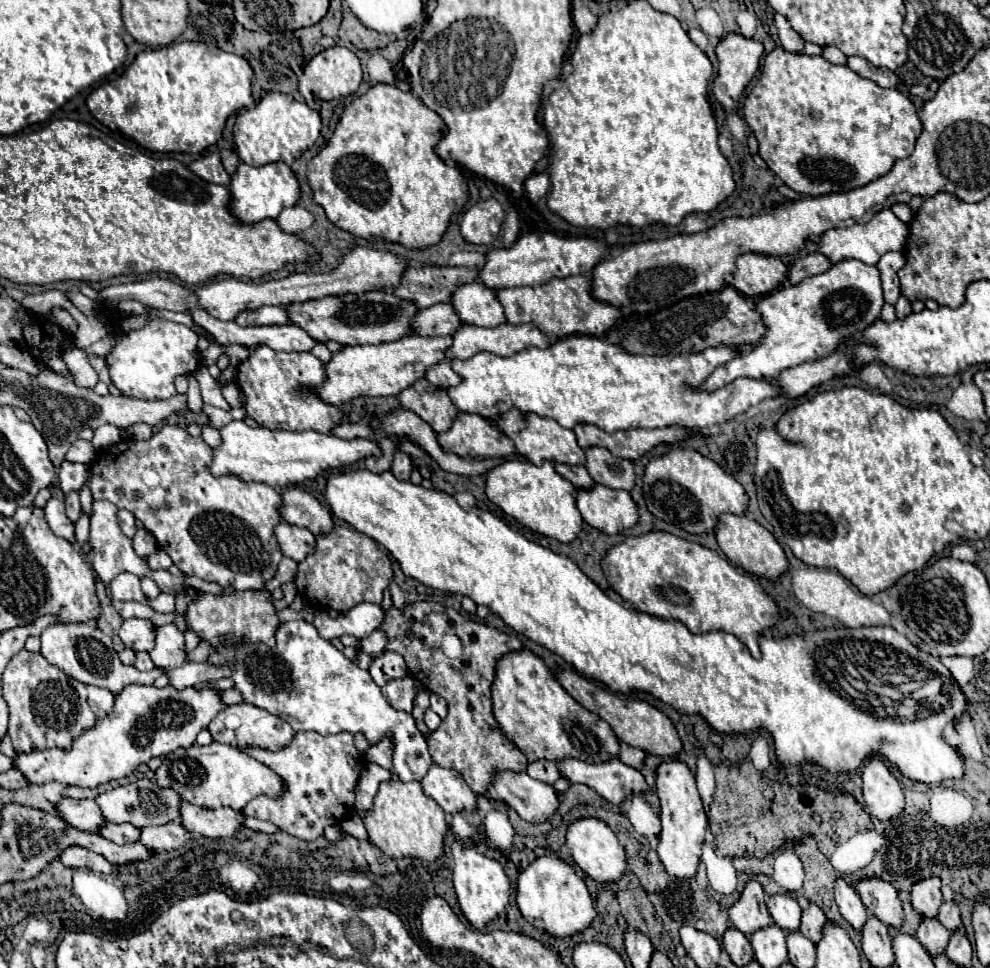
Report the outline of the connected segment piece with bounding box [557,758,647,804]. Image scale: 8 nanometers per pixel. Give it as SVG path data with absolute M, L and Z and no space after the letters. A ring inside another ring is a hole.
M617 758L601 762L601 764L587 764L581 760L557 760L559 772L571 784L587 784L599 796L607 798L613 804L621 804L629 794L645 792L647 784L639 770L625 766Z

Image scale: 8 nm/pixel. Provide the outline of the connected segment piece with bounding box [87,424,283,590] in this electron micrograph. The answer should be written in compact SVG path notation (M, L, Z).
M165 424L145 442L125 440L101 450L99 458L89 468L91 476L87 486L95 500L109 500L141 520L157 538L159 548L171 556L173 564L183 574L195 574L235 590L261 590L263 584L275 576L277 564L283 558L273 534L273 528L281 522L277 512L281 496L267 484L249 484L237 480L237 476L213 476L209 472L209 460L213 460L213 448L203 438L193 438L181 426Z

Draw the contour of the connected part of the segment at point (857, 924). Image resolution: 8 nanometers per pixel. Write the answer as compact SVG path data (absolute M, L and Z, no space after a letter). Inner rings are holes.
M841 876L835 878L835 902L839 906L841 916L849 920L855 930L861 930L867 920L867 908L861 904L861 898L857 896L855 888Z

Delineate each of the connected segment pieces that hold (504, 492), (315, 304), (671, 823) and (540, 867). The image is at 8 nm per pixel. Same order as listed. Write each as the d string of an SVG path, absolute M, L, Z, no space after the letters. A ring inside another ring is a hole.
M503 460L503 464L487 472L485 494L493 504L497 504L505 514L515 518L525 528L559 542L575 540L581 530L583 518L575 506L575 486L561 478L549 460L545 460L541 466L525 460Z
M363 292L361 296L325 296L319 300L293 302L285 308L293 312L293 324L305 330L309 336L313 336L313 340L321 344L335 340L343 346L381 344L389 340L399 340L409 334L409 320L417 312L413 302L403 302L387 292Z
M681 760L661 762L657 768L657 794L661 800L661 834L659 834L659 858L667 872L677 878L691 878L697 872L701 858L701 844L707 830L707 814L697 790L697 782L689 766Z
M545 854L533 860L527 870L519 874L517 906L529 924L561 938L581 932L591 924L597 914L583 878L575 874L575 868L567 860L561 860L555 854Z

